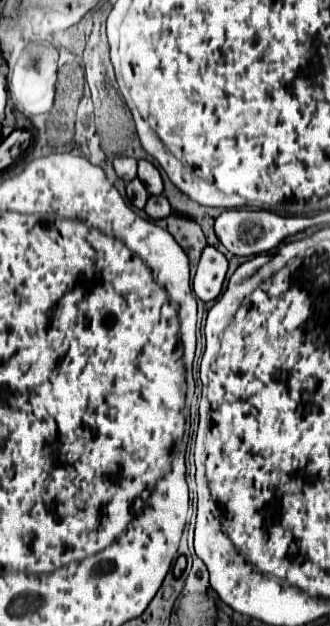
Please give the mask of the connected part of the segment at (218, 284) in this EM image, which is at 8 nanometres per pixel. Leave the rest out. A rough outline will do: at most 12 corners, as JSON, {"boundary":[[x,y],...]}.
{"boundary":[[207,245],[193,279],[195,295],[213,301],[221,293],[225,255]]}

